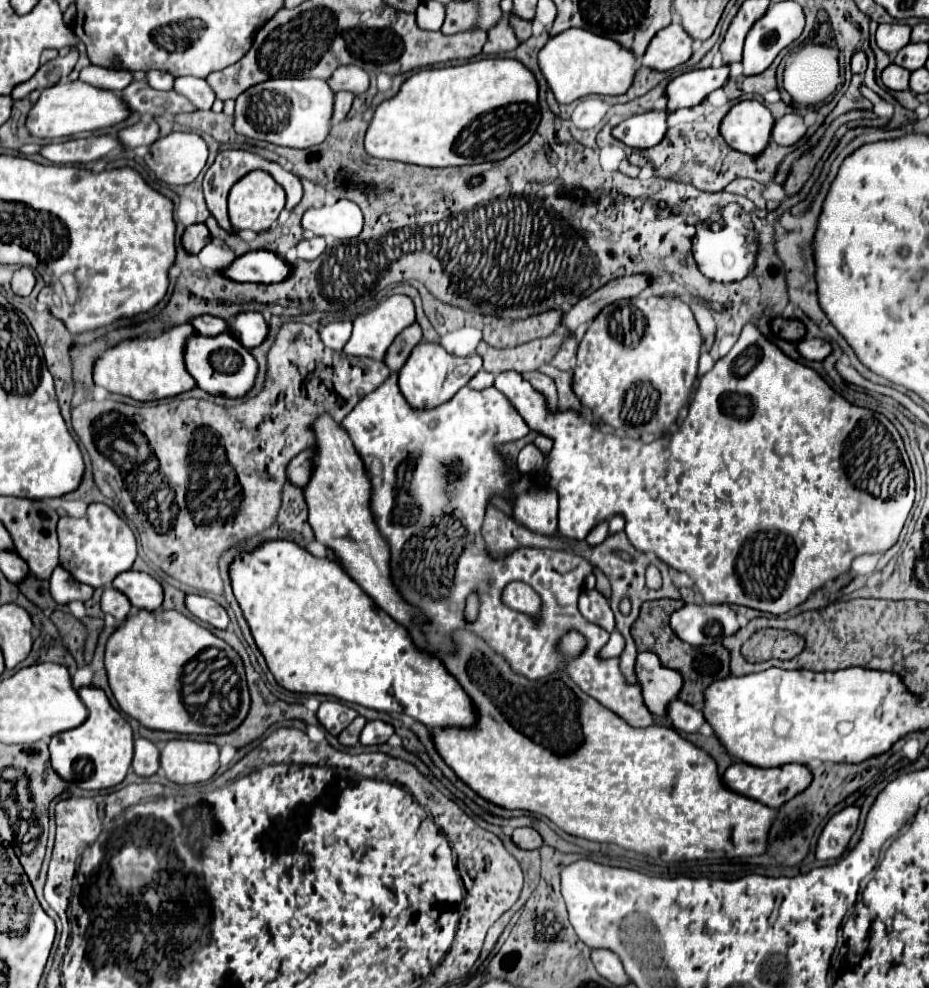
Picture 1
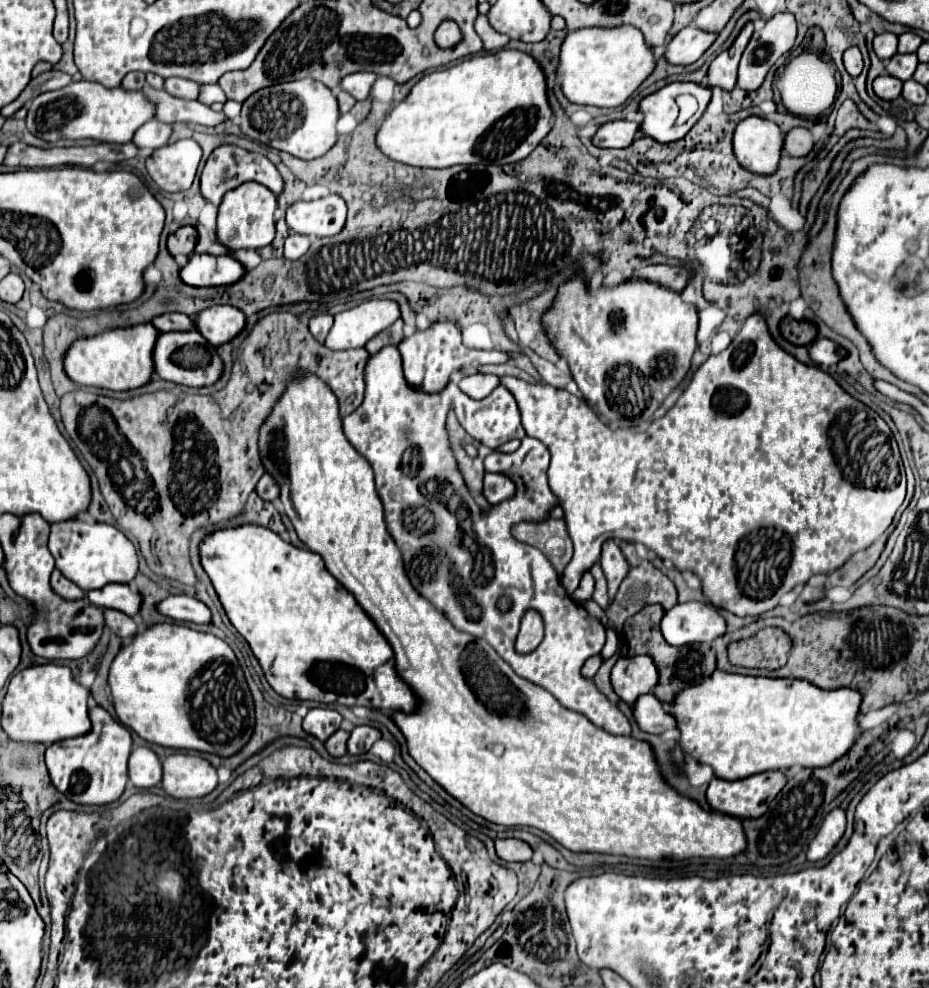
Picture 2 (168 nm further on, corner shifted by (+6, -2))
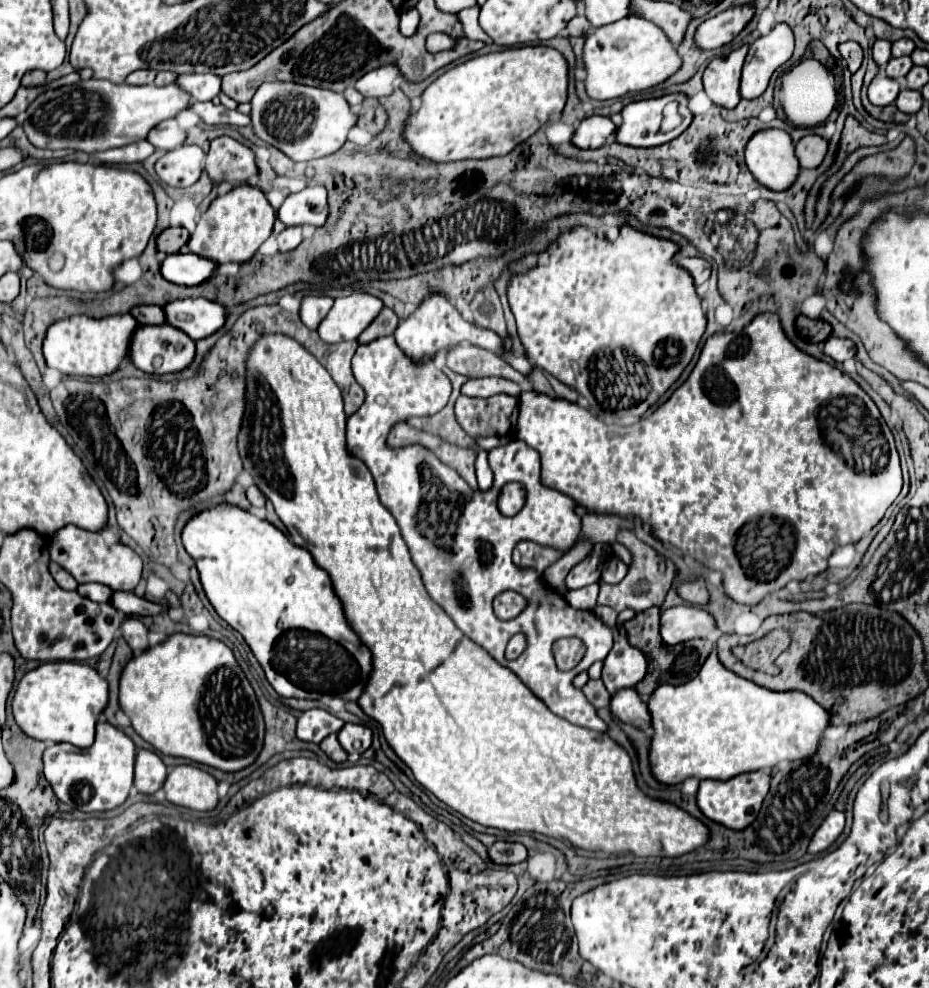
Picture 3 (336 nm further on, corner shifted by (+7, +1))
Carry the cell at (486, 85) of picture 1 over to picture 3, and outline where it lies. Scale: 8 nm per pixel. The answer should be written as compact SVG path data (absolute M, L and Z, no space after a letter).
M517 46L499 52L469 58L437 80L421 94L421 108L407 116L401 138L409 148L433 162L453 162L467 158L495 158L509 154L515 146L531 138L549 118L551 112L561 112L567 100L567 62L561 52L549 46Z

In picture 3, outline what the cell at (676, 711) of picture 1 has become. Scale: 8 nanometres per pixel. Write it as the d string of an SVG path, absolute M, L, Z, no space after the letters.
M627 688L623 692L617 692L611 698L611 712L625 724L637 726L637 728L649 728L651 726L651 712L645 700L635 692L635 688Z

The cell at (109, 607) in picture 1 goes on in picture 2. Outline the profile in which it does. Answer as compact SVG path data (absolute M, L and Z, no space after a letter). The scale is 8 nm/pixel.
M104 609L104 615L106 615L106 627L112 633L116 633L120 639L130 641L138 633L138 627L132 617L128 617L120 611L114 611L114 609Z

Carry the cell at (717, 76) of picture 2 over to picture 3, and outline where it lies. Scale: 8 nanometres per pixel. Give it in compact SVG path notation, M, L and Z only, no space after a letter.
M747 44L733 50L727 56L715 58L709 62L709 66L703 72L703 86L707 96L723 106L723 108L735 108L739 104L739 78L741 78L741 66L747 56Z

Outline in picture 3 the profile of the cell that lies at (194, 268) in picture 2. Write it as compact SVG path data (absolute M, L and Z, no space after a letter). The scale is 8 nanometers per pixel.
M171 254L161 262L163 278L181 286L197 286L209 280L215 274L215 268L215 262L197 254Z

